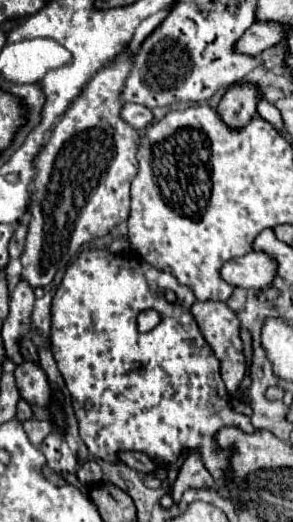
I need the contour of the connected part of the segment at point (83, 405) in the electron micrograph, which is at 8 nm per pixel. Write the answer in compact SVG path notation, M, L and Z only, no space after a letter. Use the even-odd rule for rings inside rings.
M107 249L83 251L77 261L67 267L53 297L51 351L71 393L71 403L79 421L79 435L93 457L117 461L117 451L127 449L143 451L151 459L175 463L183 449L191 451L197 447L203 455L205 467L221 485L229 465L229 451L219 451L213 443L213 435L225 425L251 433L253 425L247 415L231 409L231 397L219 375L219 361L211 353L189 313L193 303L195 295L189 287L181 285L171 273L157 271L133 253L111 255ZM161 289L175 291L177 301L167 303ZM147 309L155 309L161 315L161 321L155 329L139 333L137 315Z

